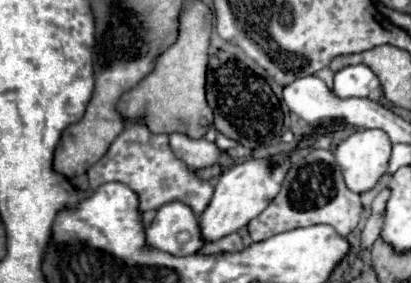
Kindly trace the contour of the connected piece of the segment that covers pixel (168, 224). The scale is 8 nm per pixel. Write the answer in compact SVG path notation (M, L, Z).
M184 202L164 204L146 228L148 244L174 256L196 254L204 246L198 216Z

